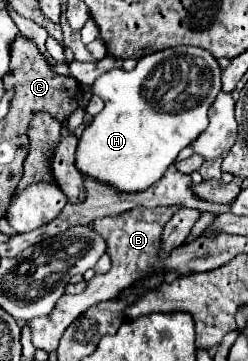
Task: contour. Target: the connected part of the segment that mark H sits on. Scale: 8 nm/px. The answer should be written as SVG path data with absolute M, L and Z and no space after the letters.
M173 47L141 57L133 71L103 73L91 91L105 101L105 109L85 127L75 165L119 193L131 193L163 177L179 151L207 129L207 111L221 91L221 67L207 49Z

